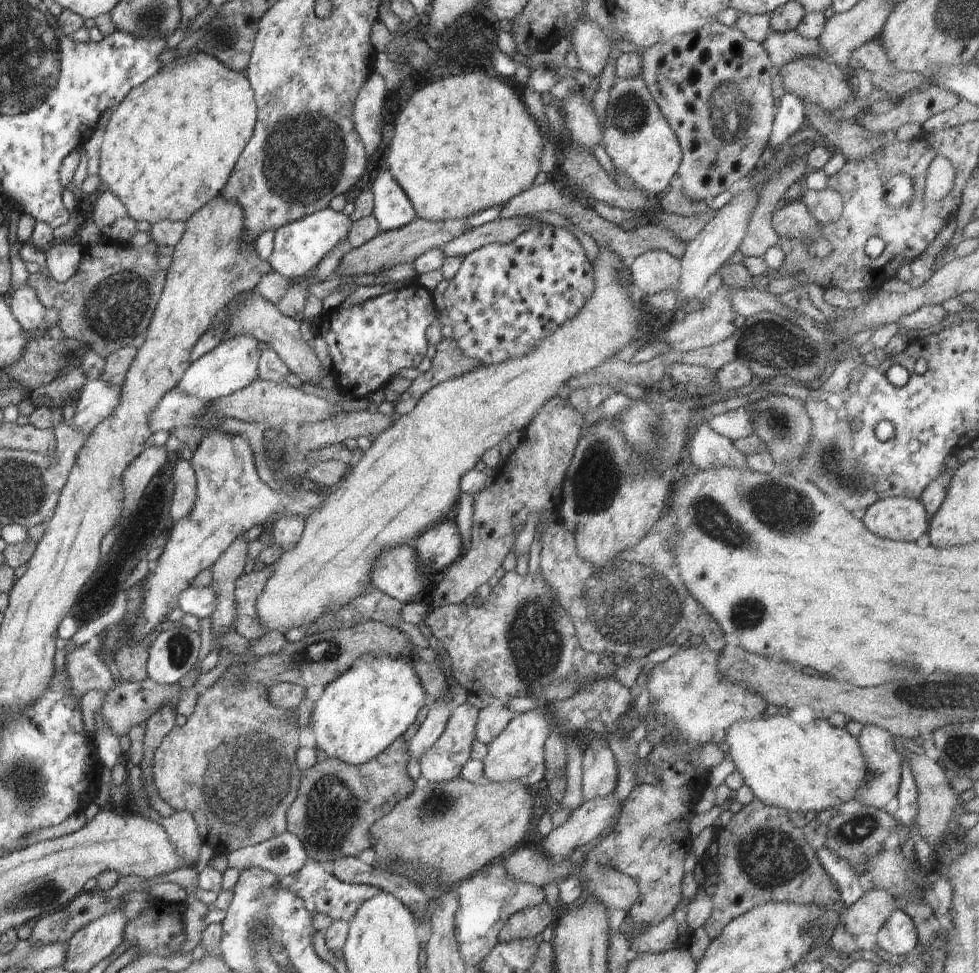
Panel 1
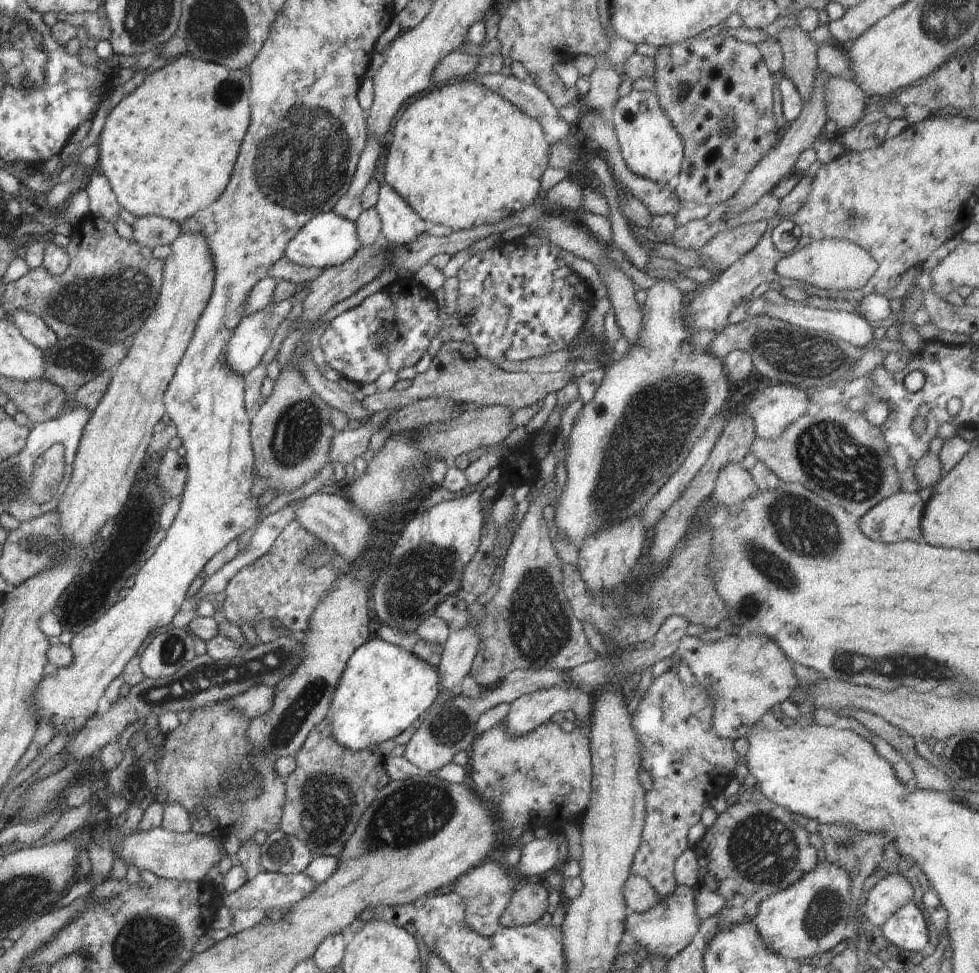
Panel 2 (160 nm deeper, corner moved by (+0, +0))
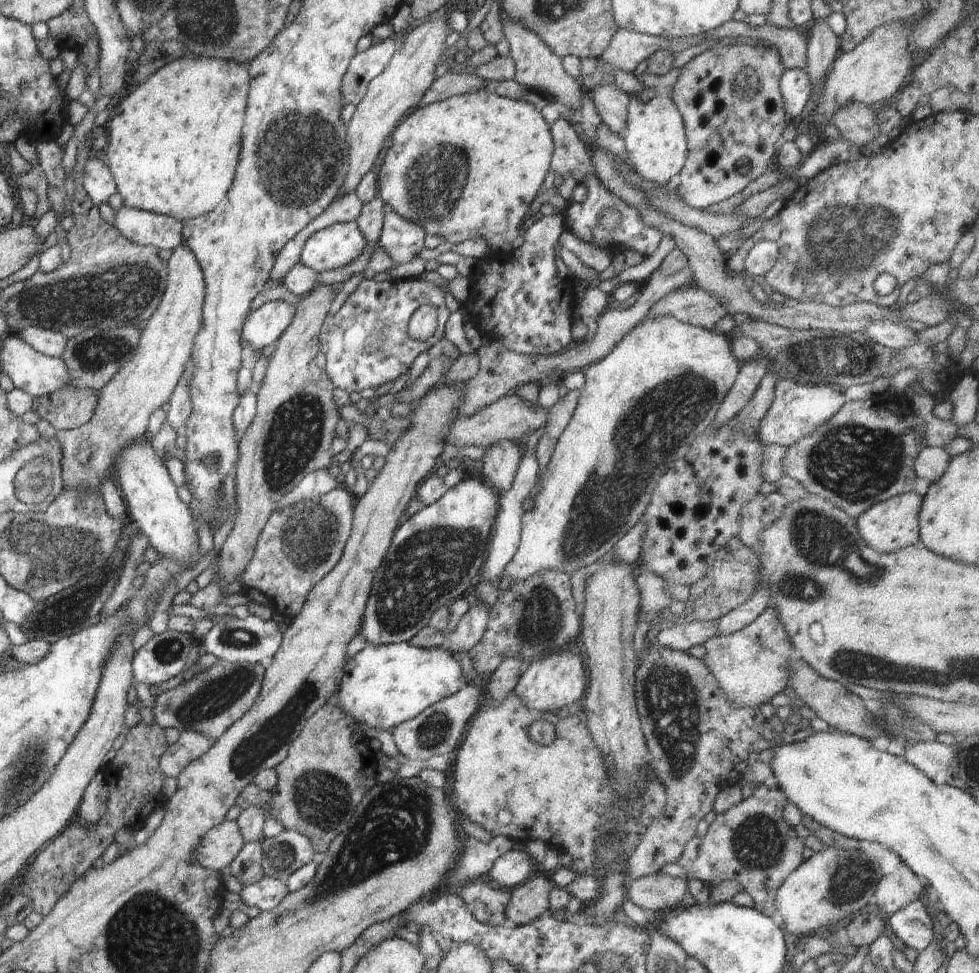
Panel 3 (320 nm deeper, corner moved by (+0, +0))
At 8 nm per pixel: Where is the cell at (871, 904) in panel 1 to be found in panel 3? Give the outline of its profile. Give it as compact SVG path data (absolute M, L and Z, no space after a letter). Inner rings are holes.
M906 864L891 875L884 875L875 888L875 910L882 916L893 915L897 910L914 902L927 890L926 882L915 875Z

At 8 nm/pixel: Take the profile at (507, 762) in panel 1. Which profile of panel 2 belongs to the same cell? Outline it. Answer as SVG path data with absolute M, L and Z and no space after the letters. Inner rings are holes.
M570 683L552 685L551 687L541 688L536 692L525 694L509 704L511 707L505 720L506 730L511 735L524 736L532 732L538 725L549 721L551 718L558 718L566 710L572 710L578 716L578 723L582 724L586 733L589 734L588 724L590 724L593 707L590 695L590 692L588 693L586 690Z

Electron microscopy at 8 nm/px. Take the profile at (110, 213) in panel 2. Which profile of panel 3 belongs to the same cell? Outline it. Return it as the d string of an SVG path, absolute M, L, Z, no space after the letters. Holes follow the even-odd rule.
M93 154L89 155L84 162L82 186L98 206L108 203L110 196L118 192L110 169L102 159Z

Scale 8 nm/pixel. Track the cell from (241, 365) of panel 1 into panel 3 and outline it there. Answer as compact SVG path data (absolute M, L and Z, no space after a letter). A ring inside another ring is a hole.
M280 299L250 311L243 324L243 342L247 341L256 350L276 343L294 320L296 309L297 304Z

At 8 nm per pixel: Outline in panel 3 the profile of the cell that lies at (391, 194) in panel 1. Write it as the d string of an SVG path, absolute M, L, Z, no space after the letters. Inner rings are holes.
M386 210L378 244L394 263L401 265L412 262L425 249L426 235L422 226Z

